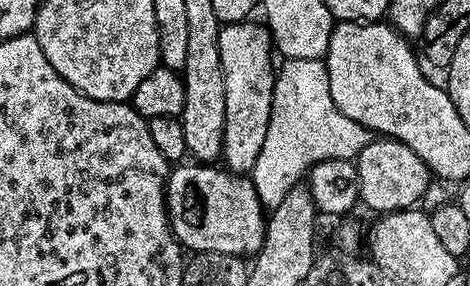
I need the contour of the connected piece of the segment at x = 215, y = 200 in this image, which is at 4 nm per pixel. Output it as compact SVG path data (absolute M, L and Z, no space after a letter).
M188 163L175 166L168 172L164 191L167 205L167 218L171 231L184 250L191 253L223 253L240 257L254 257L263 244L267 232L267 215L258 197L252 180L230 170L218 171L212 164Z

